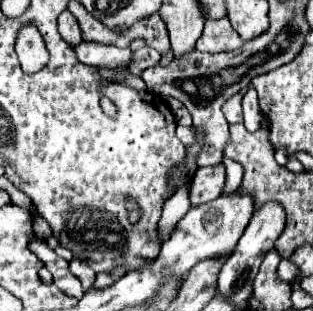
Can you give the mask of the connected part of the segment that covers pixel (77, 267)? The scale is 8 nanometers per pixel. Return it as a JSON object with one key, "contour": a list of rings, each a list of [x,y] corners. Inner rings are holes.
{"contour":[[[72,258],[72,262],[70,262],[70,272],[72,272],[78,280],[88,280],[88,288],[92,288],[96,274],[94,274],[94,270],[92,270],[86,262],[80,262],[78,258]]]}

